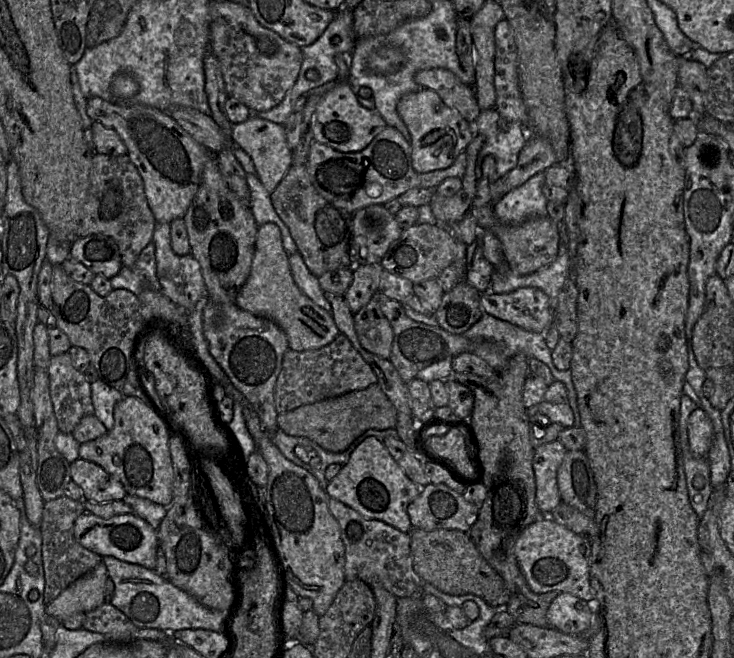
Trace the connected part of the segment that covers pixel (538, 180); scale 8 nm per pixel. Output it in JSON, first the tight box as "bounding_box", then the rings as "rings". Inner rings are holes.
{"bounding_box":[495,172,549,224],"rings":[[[545,172],[537,173],[522,186],[495,202],[495,215],[508,224],[520,224],[531,218],[549,216],[548,199],[543,192],[545,183]]]}

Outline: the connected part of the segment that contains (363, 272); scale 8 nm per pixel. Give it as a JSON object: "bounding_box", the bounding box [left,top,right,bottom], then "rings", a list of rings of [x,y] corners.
{"bounding_box":[344,263,383,314],"rings":[[[380,263],[355,264],[353,267],[353,281],[344,298],[353,314],[366,306],[379,290],[383,267]]]}

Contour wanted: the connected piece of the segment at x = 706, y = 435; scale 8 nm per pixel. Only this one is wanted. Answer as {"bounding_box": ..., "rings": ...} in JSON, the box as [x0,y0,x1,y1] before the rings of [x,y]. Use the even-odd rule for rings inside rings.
{"bounding_box":[687,408,713,457],"rings":[[[702,408],[695,409],[687,422],[689,447],[696,457],[707,457],[713,442],[713,425]]]}

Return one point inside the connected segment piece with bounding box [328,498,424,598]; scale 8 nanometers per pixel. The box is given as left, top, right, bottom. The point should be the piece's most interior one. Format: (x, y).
(377, 553)

